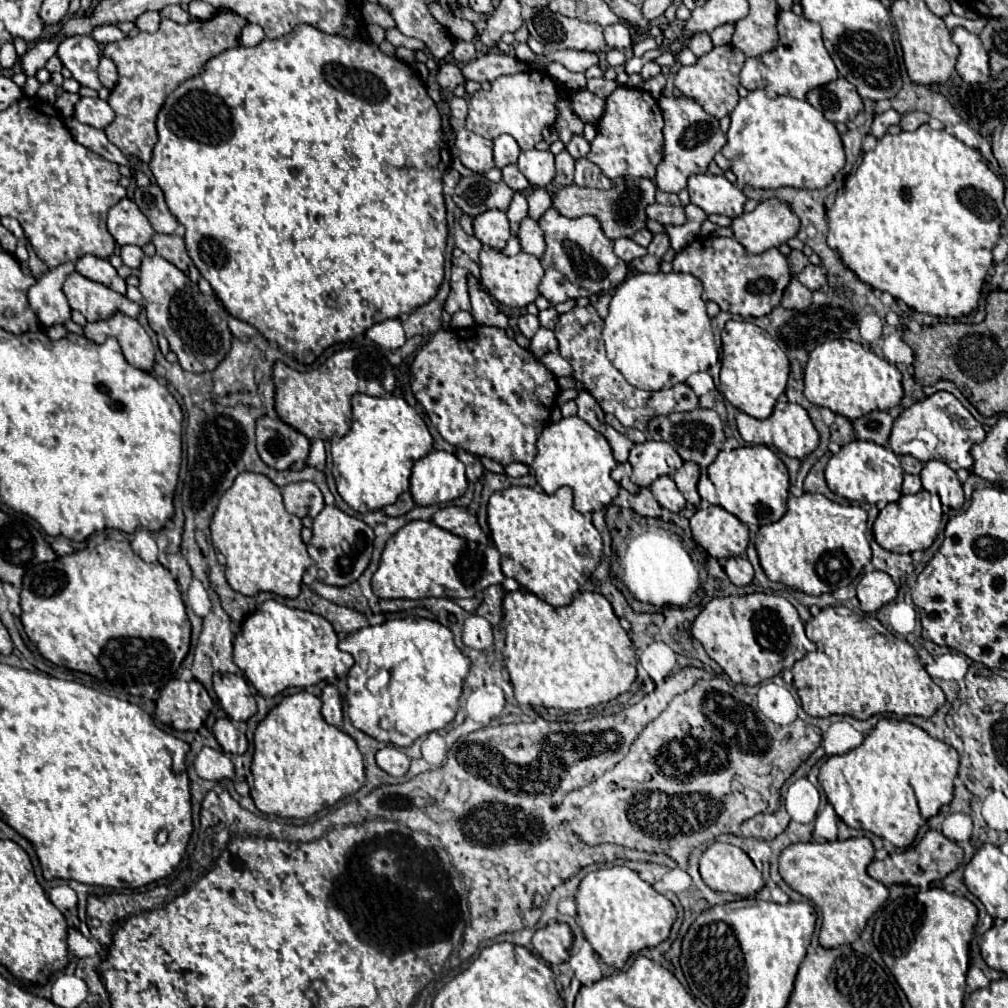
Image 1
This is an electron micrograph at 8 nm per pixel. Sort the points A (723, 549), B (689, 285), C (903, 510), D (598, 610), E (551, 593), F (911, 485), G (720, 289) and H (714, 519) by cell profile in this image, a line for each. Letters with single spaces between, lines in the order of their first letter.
A H
B
C
D
E
F
G

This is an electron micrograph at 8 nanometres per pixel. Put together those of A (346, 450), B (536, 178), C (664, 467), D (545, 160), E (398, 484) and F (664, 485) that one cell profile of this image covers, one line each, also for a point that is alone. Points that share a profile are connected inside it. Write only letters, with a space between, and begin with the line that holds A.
A E
B D
C
F

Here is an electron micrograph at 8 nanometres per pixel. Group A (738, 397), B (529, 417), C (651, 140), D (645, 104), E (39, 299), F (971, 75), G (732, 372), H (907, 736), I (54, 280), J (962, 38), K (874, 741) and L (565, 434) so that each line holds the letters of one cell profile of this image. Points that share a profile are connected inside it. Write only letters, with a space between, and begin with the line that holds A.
A G
B
C D
E I
F J
H K
L

